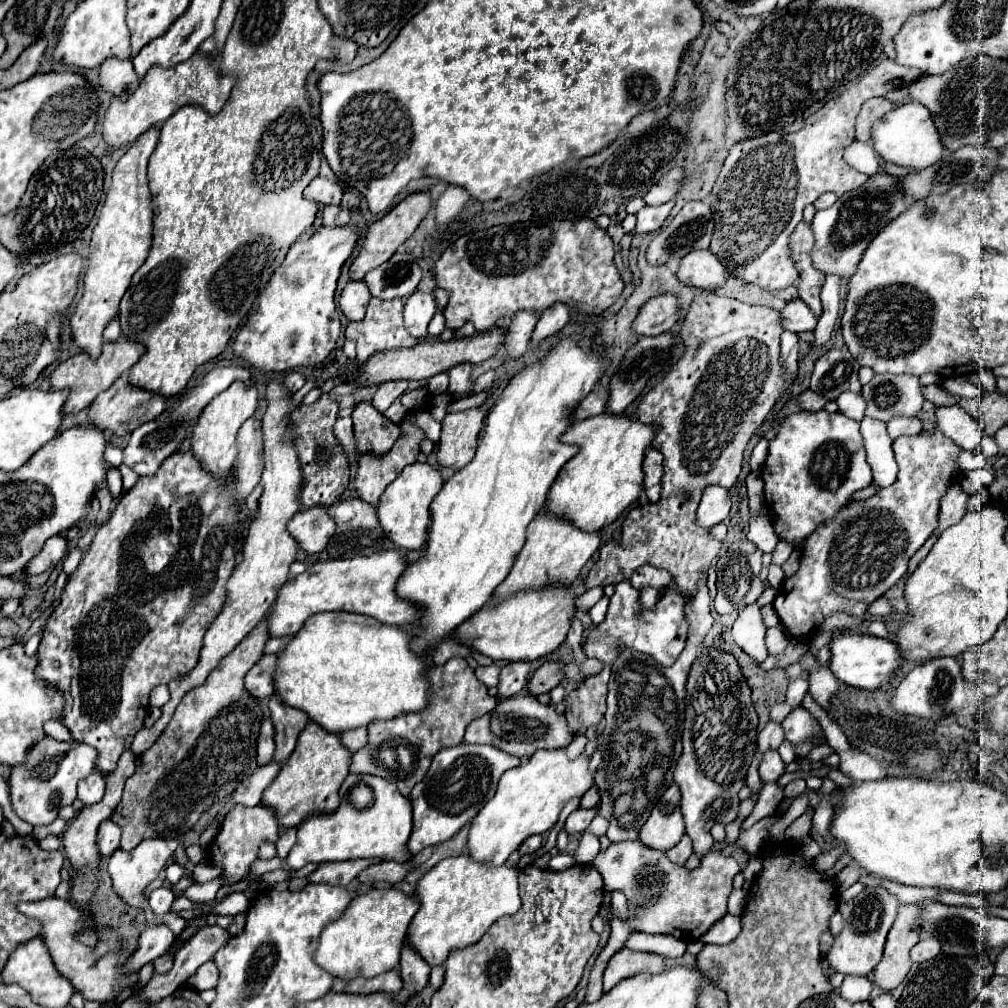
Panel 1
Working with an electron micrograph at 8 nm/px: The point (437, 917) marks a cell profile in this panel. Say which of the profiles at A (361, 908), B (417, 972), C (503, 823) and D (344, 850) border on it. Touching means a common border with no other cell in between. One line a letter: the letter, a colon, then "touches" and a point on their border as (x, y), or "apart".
A: touches (413, 916)
B: touches (419, 953)
C: touches (484, 863)
D: apart

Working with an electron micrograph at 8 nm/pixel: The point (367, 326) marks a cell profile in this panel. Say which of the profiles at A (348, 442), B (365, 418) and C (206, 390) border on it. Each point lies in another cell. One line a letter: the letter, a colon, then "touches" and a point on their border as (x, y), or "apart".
A: apart
B: apart
C: apart

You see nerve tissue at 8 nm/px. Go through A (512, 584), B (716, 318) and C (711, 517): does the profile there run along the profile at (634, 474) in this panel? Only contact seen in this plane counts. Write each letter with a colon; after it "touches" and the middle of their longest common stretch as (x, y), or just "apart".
A: touches (570, 520)
B: touches (650, 424)
C: apart

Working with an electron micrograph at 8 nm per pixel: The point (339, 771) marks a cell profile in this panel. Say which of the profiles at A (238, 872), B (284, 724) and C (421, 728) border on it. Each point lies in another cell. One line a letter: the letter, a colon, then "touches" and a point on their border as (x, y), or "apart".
A: touches (275, 813)
B: touches (296, 743)
C: touches (351, 762)

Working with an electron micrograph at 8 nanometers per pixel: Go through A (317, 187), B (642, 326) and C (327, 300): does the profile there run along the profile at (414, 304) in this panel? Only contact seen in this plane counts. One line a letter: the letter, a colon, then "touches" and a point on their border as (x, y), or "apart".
A: apart
B: apart
C: apart

